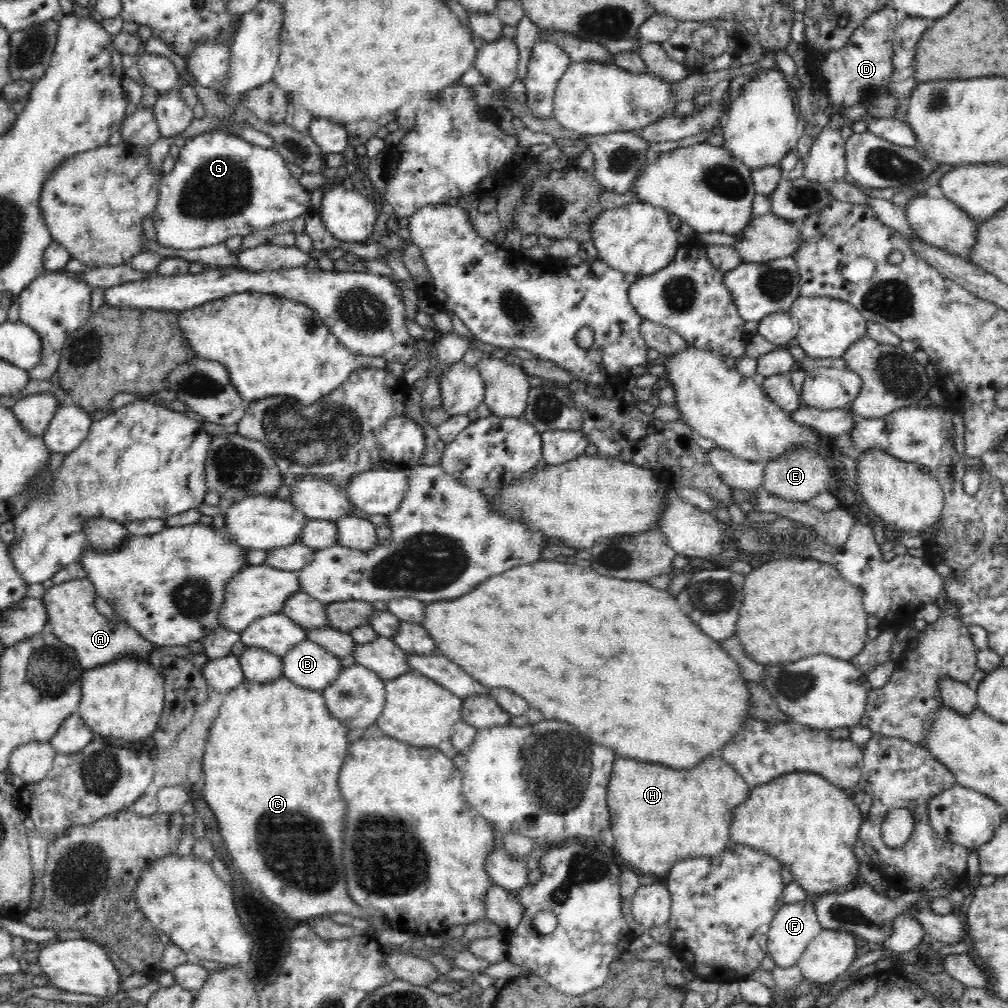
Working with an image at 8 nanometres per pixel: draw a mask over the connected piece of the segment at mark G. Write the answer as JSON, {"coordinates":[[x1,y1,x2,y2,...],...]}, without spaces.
{"coordinates":[[218,129,188,138,174,168,162,173,158,181,159,199,152,212,157,242,174,250,200,249,224,243,232,236,243,238,282,220,304,215,310,209,310,192,290,175,286,163,275,148,252,145,238,135,227,135]]}

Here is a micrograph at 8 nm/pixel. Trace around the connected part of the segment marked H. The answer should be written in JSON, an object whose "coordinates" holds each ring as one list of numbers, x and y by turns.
{"coordinates":[[716,754,712,758,704,758,692,770,674,770,656,763,618,758,607,786,607,807,615,838,614,850,618,858,631,864,633,870,654,877,667,874,679,860,720,854,731,842,730,822,735,808,748,798,751,789,742,776]]}

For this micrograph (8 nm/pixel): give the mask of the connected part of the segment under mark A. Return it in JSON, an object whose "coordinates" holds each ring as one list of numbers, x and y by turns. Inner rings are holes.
{"coordinates":[[87,577,50,587,42,598,48,615,47,629,64,644,75,649,83,669,100,666,128,655,144,659,144,661,148,660,153,643,144,639,128,623,108,619,98,613,94,607,96,595,98,594,95,586]]}

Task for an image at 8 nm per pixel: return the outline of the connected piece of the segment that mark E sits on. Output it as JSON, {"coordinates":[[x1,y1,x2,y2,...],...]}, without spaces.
{"coordinates":[[798,445,765,464,762,485,771,496,808,502,819,494,829,491,828,480,830,480,830,470,826,460,818,454,816,449]]}

